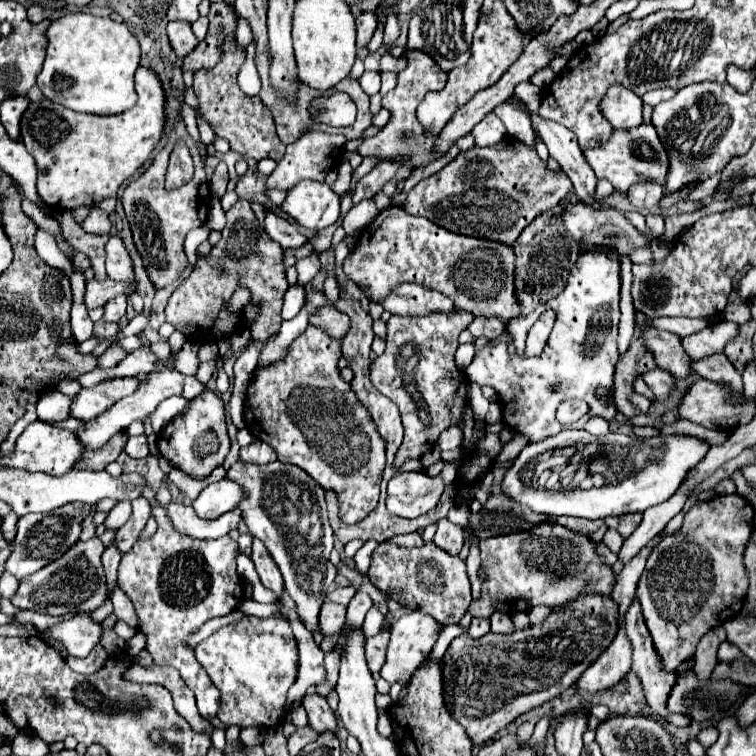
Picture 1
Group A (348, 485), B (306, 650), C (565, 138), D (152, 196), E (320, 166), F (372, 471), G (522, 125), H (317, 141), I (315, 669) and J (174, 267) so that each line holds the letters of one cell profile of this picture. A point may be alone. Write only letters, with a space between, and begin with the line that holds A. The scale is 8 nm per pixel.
A F
B I
C
D J
E H
G

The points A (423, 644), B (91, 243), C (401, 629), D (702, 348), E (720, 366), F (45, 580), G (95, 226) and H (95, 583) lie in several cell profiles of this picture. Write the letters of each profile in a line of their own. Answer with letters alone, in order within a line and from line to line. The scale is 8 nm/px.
A C
B
D
E
F H
G

